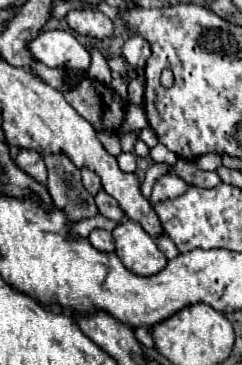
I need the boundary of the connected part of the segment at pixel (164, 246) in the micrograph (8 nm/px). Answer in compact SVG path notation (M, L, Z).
M162 233L162 235L156 239L156 243L158 243L158 249L160 249L168 259L174 259L174 257L178 255L176 245L172 243L172 239L170 239L166 233Z

